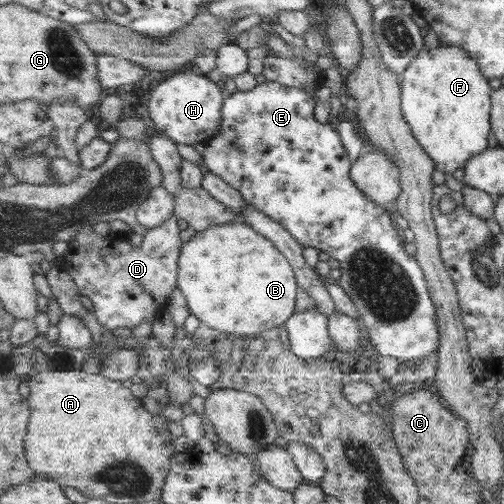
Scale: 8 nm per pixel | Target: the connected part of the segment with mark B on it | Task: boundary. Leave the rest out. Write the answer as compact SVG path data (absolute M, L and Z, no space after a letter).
M245 223L219 224L196 235L184 243L179 260L178 288L186 298L187 307L200 322L244 337L255 337L264 330L283 326L295 314L299 284L293 265L277 249L269 237Z

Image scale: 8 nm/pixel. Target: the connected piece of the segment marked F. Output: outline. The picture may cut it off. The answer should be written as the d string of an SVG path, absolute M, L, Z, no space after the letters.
M439 45L435 48L423 47L419 56L407 68L401 78L402 112L405 121L412 128L412 134L432 157L436 170L452 173L465 168L473 156L489 147L489 132L492 131L492 93L489 80L484 76L477 60L461 47Z

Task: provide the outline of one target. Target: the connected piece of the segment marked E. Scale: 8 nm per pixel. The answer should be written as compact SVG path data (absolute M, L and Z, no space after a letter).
M268 81L251 91L227 95L222 107L223 123L202 153L209 171L236 188L248 204L285 227L304 247L310 246L339 261L341 277L337 281L351 296L362 322L381 356L393 356L401 362L427 358L439 352L441 333L437 307L429 292L427 278L417 258L405 250L405 240L393 224L387 208L378 206L357 187L351 176L355 160L345 149L338 129L321 124L315 118L316 98L299 88Z

